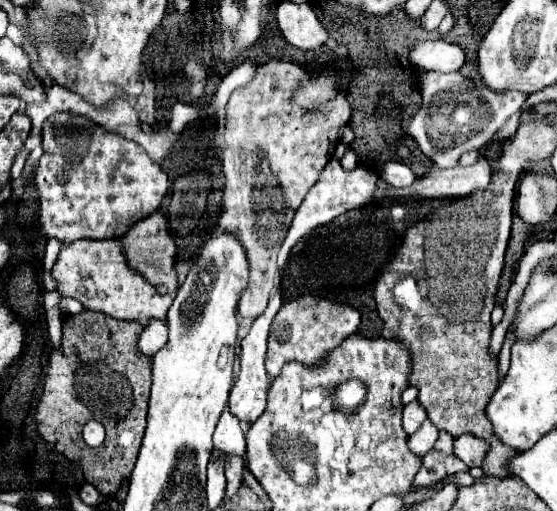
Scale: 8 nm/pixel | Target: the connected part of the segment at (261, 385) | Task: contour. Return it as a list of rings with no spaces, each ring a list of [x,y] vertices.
[[[278,287],[276,294],[272,296],[268,308],[254,320],[248,336],[244,340],[240,340],[240,372],[236,376],[236,382],[230,390],[230,398],[228,398],[228,408],[230,412],[240,420],[240,422],[254,422],[262,410],[266,408],[266,390],[270,386],[270,380],[268,380],[268,374],[264,370],[264,356],[266,356],[266,342],[268,342],[268,332],[270,332],[270,324],[274,320],[274,316],[278,314],[280,306],[282,306],[282,294],[281,289]]]

